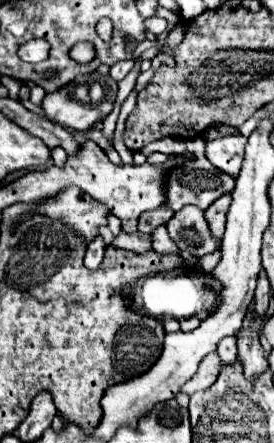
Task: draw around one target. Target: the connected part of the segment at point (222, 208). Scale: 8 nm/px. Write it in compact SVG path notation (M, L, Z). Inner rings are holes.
M228 192L228 196L222 196L220 200L212 202L208 208L206 208L206 220L210 224L210 230L214 236L222 236L224 234L224 220L226 220L226 214L228 214L228 208L230 208L230 202L232 202L232 196Z

